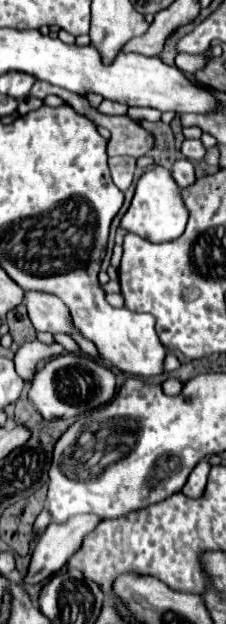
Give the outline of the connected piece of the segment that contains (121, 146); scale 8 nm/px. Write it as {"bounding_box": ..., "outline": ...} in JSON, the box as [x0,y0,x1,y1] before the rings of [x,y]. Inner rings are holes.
{"bounding_box":[29,80,155,158],"outline":[[[39,80],[33,84],[33,88],[29,92],[29,96],[41,98],[41,100],[47,94],[57,94],[69,106],[73,106],[73,110],[89,116],[95,124],[105,126],[111,132],[111,140],[107,146],[109,156],[141,158],[153,150],[153,146],[155,146],[153,132],[149,132],[147,128],[143,128],[139,122],[131,120],[129,116],[105,116],[97,108],[93,108],[85,96],[77,96],[69,90],[63,90],[63,88],[57,88],[57,86],[51,86],[47,82],[39,82]]]}

